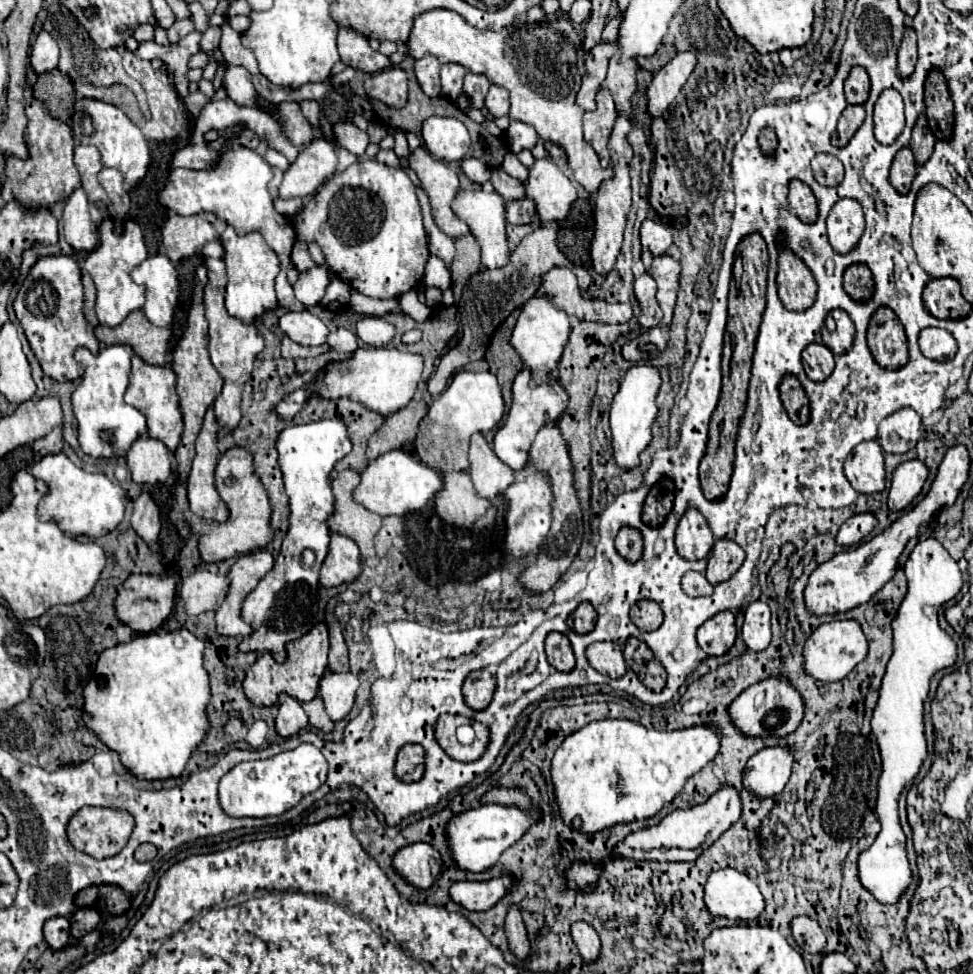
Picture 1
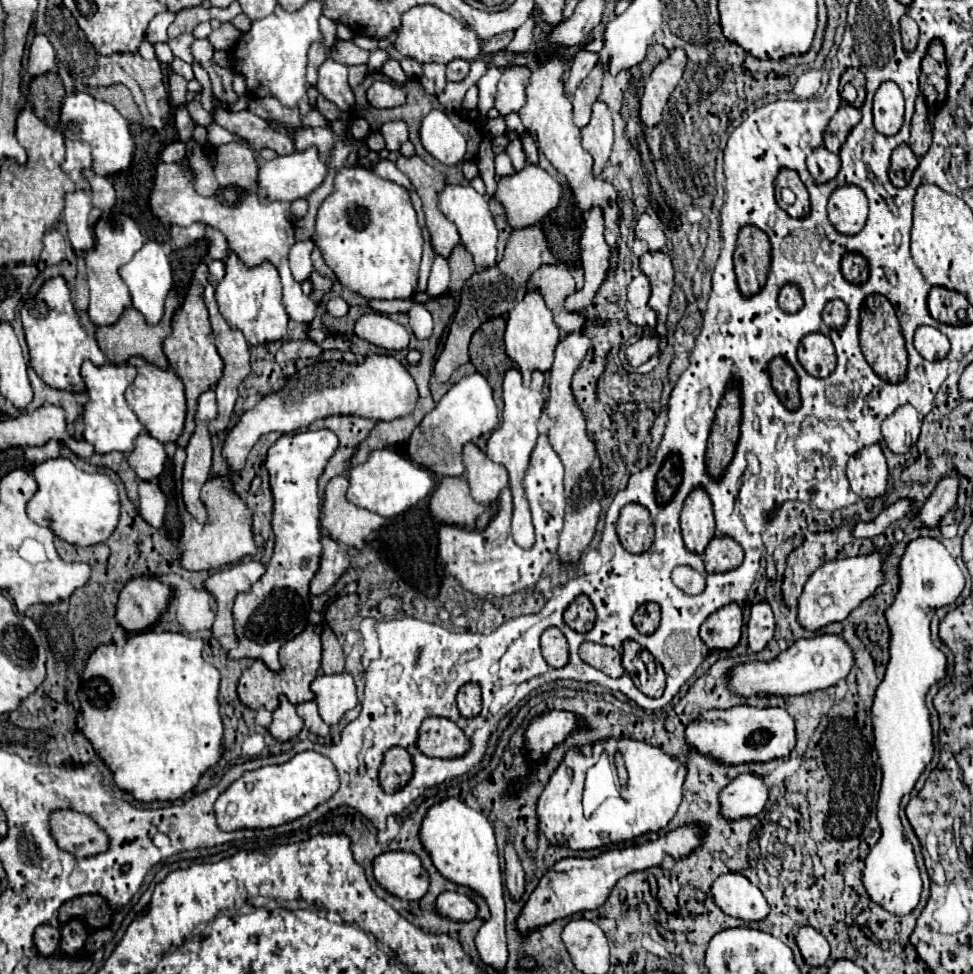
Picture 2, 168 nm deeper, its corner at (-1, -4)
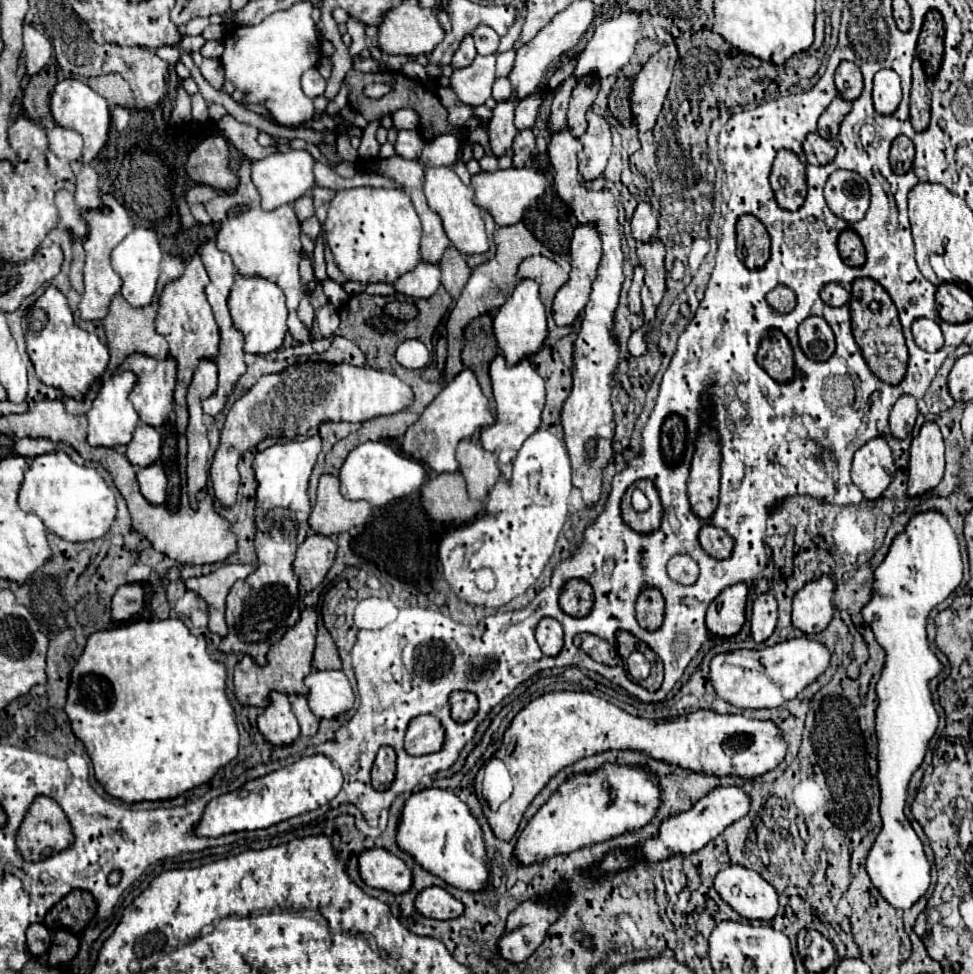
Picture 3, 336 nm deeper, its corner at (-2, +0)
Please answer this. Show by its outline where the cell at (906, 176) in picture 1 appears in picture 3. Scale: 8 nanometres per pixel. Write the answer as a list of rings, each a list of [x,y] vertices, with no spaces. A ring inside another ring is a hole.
[[[897,136],[891,144],[891,170],[895,174],[905,174],[911,170],[915,158],[913,142],[907,136]]]

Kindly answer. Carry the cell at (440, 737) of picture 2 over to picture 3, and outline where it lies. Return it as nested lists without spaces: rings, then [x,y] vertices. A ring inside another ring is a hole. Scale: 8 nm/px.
[[[423,714],[411,720],[405,734],[405,750],[409,754],[423,756],[423,754],[439,752],[443,744],[445,744],[445,728],[435,716]]]

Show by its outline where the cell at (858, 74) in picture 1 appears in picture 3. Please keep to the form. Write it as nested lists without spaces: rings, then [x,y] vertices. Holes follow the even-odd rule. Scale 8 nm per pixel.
[[[841,62],[837,68],[835,86],[837,86],[841,98],[845,98],[849,102],[857,100],[863,90],[863,76],[861,76],[859,66],[855,62]],[[845,84],[849,84],[849,86],[845,86]]]

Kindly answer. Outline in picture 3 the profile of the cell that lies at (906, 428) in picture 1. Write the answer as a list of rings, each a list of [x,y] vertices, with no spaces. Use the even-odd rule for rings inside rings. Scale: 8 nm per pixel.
[[[901,396],[889,416],[889,426],[891,426],[891,434],[897,440],[905,440],[907,436],[911,436],[913,426],[915,426],[915,418],[917,418],[919,410],[917,410],[917,400],[913,396]]]

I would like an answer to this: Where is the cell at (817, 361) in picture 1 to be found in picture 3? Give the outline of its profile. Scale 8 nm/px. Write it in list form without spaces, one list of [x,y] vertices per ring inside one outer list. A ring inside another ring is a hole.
[[[809,316],[799,326],[799,346],[811,360],[829,360],[835,354],[835,336],[831,326],[819,316]]]

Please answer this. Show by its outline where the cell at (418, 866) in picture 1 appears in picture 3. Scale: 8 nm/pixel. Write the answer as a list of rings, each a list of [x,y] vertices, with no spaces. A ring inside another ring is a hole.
[[[385,848],[363,852],[363,856],[359,856],[359,872],[367,886],[381,888],[391,894],[405,894],[413,886],[413,872],[399,856]]]

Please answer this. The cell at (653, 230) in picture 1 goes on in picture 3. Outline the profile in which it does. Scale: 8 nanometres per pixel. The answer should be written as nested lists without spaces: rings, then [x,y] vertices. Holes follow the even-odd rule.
[[[639,202],[633,218],[631,218],[631,232],[637,242],[649,242],[657,234],[657,218],[651,210],[651,204]]]

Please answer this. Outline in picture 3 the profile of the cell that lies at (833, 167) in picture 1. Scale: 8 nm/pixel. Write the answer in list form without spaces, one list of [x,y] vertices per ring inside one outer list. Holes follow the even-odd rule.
[[[809,134],[807,136],[807,140],[803,142],[803,152],[805,152],[807,162],[815,164],[815,166],[829,164],[837,154],[835,144],[829,142],[829,140],[823,140],[819,134]]]

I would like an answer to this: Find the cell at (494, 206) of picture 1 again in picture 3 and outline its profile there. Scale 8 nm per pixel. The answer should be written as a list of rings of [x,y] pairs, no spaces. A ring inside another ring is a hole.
[[[447,166],[427,168],[425,170],[425,196],[433,212],[437,212],[443,220],[443,228],[451,240],[451,244],[463,254],[485,254],[489,250],[489,238],[485,232],[485,222],[481,216],[481,208],[473,202],[475,192],[461,182],[461,178]]]

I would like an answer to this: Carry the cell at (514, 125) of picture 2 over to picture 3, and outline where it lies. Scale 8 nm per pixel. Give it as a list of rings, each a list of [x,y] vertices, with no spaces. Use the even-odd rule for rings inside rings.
[[[499,78],[493,84],[493,98],[497,102],[507,102],[511,98],[511,84],[507,78]]]

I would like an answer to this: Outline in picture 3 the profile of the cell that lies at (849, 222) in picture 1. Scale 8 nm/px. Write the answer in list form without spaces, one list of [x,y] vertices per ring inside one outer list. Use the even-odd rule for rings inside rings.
[[[837,170],[825,184],[825,200],[837,218],[851,224],[861,220],[869,208],[869,186],[857,172]]]

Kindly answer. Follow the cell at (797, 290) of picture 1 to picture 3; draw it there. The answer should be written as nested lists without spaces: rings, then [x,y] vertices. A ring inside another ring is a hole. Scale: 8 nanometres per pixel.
[[[777,286],[773,288],[769,294],[767,294],[767,300],[769,304],[773,306],[773,310],[785,314],[785,312],[791,312],[797,304],[797,298],[795,298],[795,292],[787,286]]]

